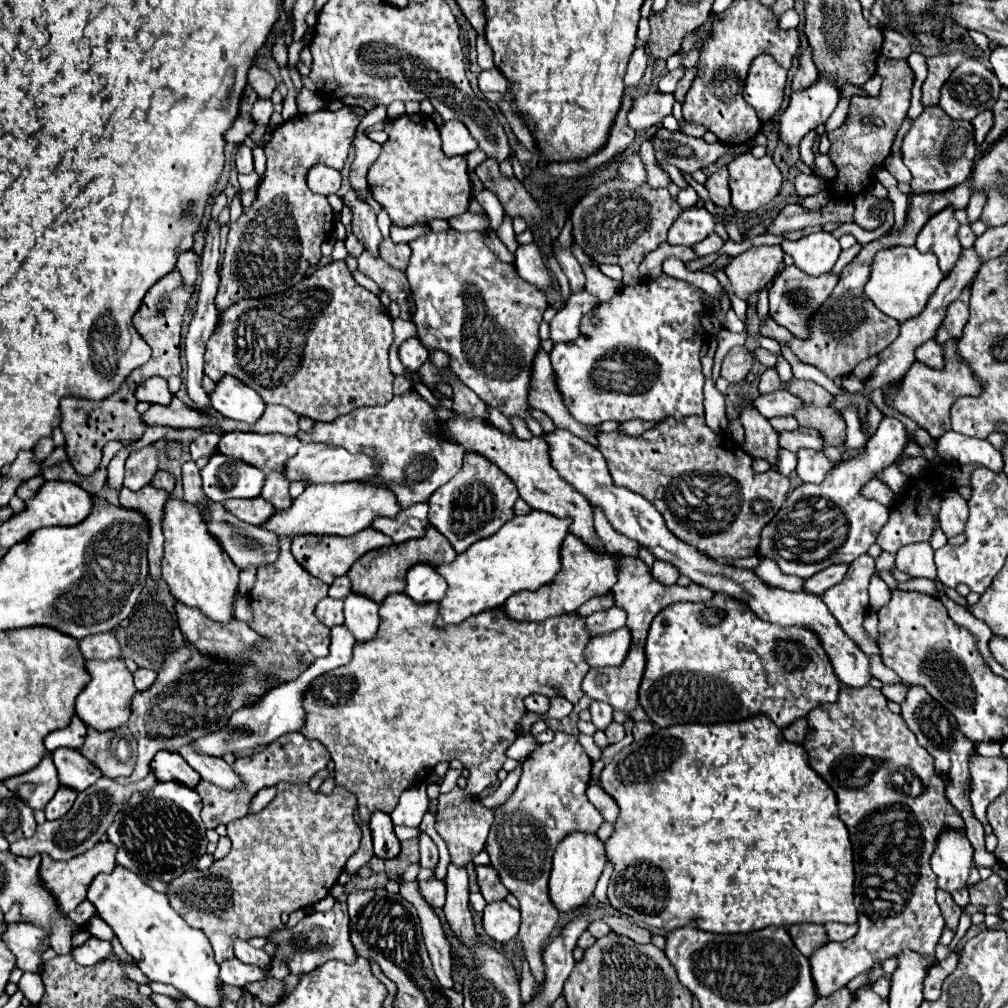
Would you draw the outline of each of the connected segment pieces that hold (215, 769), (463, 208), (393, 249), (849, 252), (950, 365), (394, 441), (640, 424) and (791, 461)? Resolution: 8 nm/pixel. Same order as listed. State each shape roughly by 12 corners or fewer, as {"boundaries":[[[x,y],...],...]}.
{"boundaries":[[[194,753],[180,755],[210,781],[228,791],[244,785],[242,777],[220,757]],[[428,115],[386,121],[368,171],[398,227],[468,211],[466,157]],[[384,239],[380,257],[396,271],[406,273],[408,243]],[[860,243],[840,253],[832,273],[838,277],[842,269],[848,265],[858,251],[862,249]],[[956,349],[944,367],[914,361],[886,403],[934,439],[950,431],[958,397],[984,385]],[[416,391],[318,423],[304,443],[380,461],[372,483],[406,509],[462,467],[464,451],[424,429]],[[640,419],[620,423],[618,433],[638,437],[654,425]],[[778,451],[776,471],[790,475],[796,469],[796,455]]]}

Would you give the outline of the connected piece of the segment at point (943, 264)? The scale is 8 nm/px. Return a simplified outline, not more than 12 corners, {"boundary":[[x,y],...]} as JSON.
{"boundary":[[954,209],[936,213],[916,239],[948,277],[962,247]]}

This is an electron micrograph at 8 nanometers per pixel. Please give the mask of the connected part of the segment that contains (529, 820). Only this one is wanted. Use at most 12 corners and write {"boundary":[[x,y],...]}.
{"boundary":[[556,733],[522,763],[486,841],[520,901],[518,937],[542,993],[554,847],[604,821],[592,761]]}

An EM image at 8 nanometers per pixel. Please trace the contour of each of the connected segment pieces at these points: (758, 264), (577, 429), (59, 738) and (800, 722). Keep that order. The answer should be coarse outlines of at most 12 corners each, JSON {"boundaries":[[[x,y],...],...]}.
{"boundaries":[[[750,247],[726,265],[740,299],[766,287],[780,269],[784,251]],[[538,349],[532,363],[528,405],[574,435],[596,445],[572,421],[552,381],[550,355]],[[74,715],[70,725],[44,739],[48,751],[80,749],[86,725]],[[796,719],[782,733],[792,743],[806,737],[806,719]]]}

